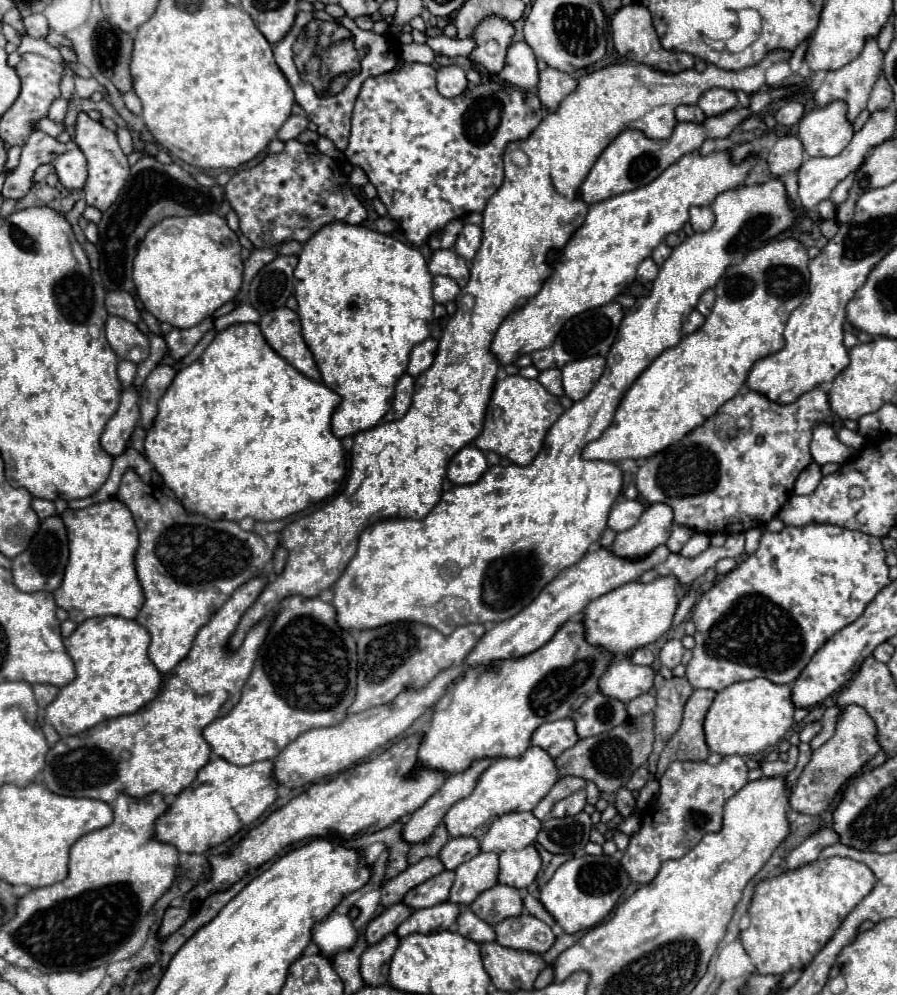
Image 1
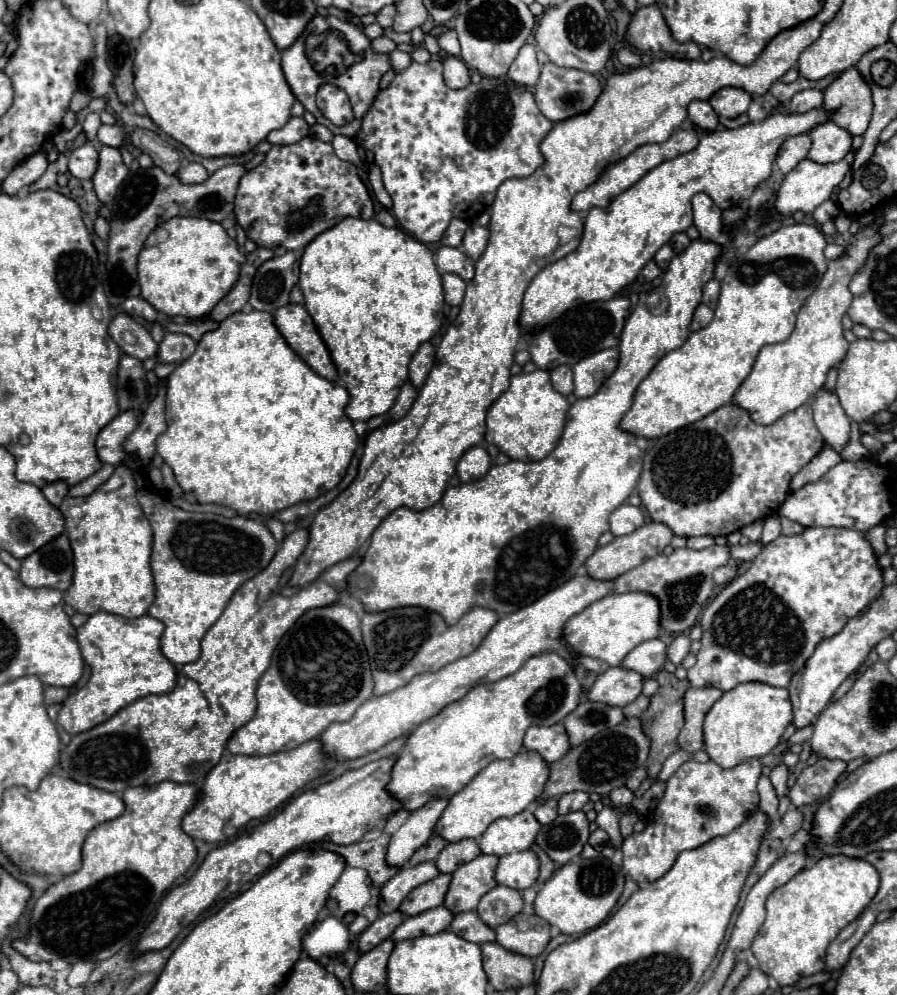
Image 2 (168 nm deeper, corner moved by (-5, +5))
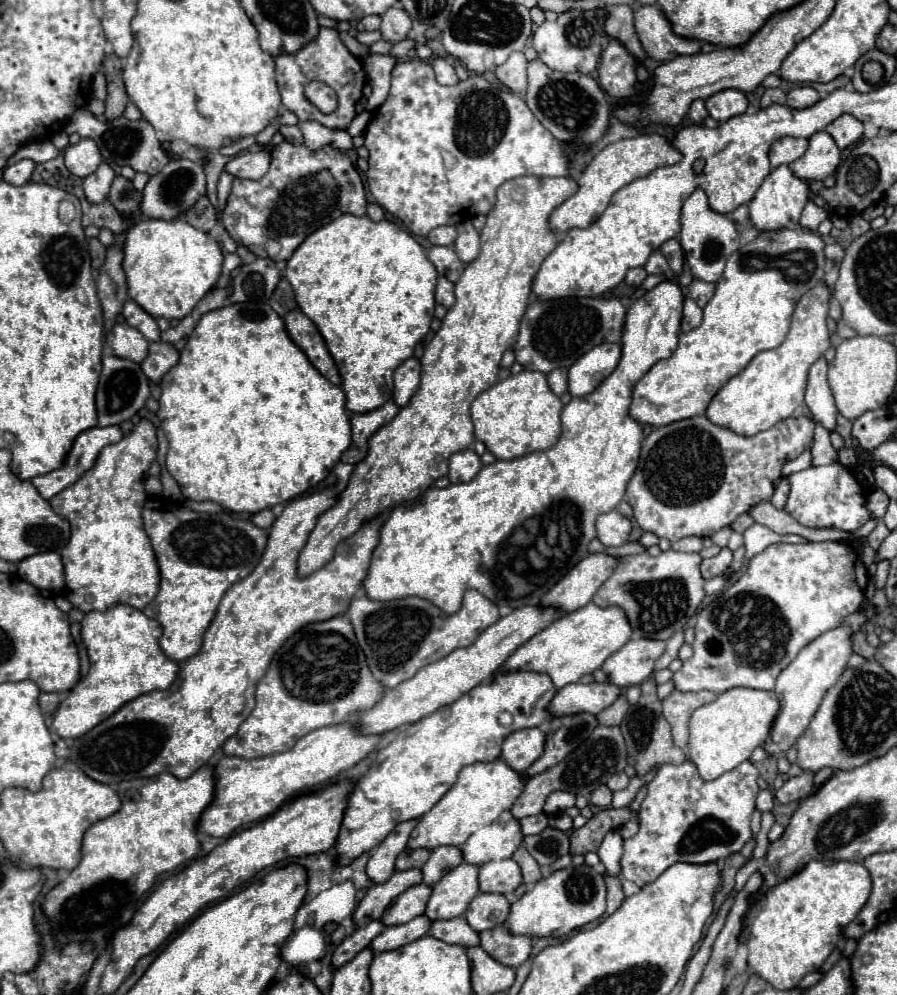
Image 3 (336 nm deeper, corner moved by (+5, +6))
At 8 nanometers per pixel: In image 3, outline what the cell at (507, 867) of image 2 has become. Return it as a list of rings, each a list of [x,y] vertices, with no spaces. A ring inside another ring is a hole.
[[[512,859],[490,861],[480,867],[480,875],[478,875],[480,893],[506,895],[510,891],[516,891],[520,883],[522,883],[522,873],[518,863]]]

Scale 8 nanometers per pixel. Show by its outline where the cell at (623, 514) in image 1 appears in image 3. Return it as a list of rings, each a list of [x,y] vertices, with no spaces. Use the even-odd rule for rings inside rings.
[[[610,511],[596,519],[596,529],[598,529],[598,539],[602,541],[602,545],[620,547],[628,541],[632,525],[618,511]]]

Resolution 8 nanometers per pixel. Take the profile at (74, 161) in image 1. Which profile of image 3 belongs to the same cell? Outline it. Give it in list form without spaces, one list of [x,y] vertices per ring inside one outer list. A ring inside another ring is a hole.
[[[82,139],[80,143],[66,147],[64,159],[66,159],[66,167],[76,177],[88,177],[102,163],[102,155],[98,151],[98,145],[92,139]]]

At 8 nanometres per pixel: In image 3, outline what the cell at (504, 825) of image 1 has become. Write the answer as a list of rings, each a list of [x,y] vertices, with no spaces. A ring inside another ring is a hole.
[[[502,811],[500,817],[472,833],[462,845],[464,861],[470,865],[484,865],[496,859],[510,859],[512,853],[522,845],[520,823],[510,815],[510,811]]]

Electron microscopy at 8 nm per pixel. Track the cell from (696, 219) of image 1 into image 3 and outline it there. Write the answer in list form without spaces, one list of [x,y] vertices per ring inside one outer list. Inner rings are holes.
[[[698,187],[684,203],[682,207],[682,231],[680,231],[680,245],[686,255],[686,263],[696,279],[716,283],[722,277],[726,259],[738,251],[740,241],[738,241],[738,231],[734,223],[716,211],[708,207],[706,193]]]

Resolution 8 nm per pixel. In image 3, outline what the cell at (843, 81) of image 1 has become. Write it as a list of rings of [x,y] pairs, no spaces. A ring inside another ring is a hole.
[[[852,115],[838,117],[824,131],[828,135],[832,135],[832,139],[836,141],[836,145],[838,145],[840,151],[844,151],[846,147],[850,147],[850,145],[854,145],[856,141],[862,139],[862,123],[858,119],[854,119]]]

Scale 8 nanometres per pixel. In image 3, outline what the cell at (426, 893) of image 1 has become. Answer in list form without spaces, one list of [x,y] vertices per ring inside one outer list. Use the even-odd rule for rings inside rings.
[[[424,883],[410,887],[402,895],[398,895],[398,899],[394,899],[394,903],[386,909],[386,913],[380,917],[382,923],[386,927],[402,925],[402,923],[408,923],[410,919],[422,915],[426,909],[430,893],[432,893],[432,889]]]

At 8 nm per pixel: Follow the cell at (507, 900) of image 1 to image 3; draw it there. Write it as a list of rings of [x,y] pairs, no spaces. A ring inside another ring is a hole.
[[[478,893],[468,905],[468,911],[464,913],[464,917],[468,925],[480,933],[502,925],[508,917],[508,911],[510,911],[510,903],[506,901],[504,895]]]

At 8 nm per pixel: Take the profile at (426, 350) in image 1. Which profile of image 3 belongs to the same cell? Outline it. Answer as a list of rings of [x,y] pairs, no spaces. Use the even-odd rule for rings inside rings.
[[[410,357],[394,373],[394,403],[404,407],[420,387],[420,361]]]

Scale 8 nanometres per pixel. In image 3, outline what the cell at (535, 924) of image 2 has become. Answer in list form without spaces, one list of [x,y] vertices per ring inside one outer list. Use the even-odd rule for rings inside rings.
[[[504,925],[480,933],[480,947],[498,963],[512,969],[520,967],[532,951],[532,939],[528,935],[510,935]]]

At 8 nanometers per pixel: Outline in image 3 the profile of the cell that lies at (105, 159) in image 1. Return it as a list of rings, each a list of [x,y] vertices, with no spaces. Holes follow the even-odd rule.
[[[102,163],[92,175],[83,179],[83,191],[90,203],[102,203],[108,197],[110,185],[114,179],[114,171],[108,163]]]

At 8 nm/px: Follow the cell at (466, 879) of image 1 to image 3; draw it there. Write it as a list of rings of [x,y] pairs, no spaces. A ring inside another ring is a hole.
[[[460,863],[432,887],[432,895],[424,915],[430,921],[462,917],[466,907],[476,895],[478,895],[478,867]]]

